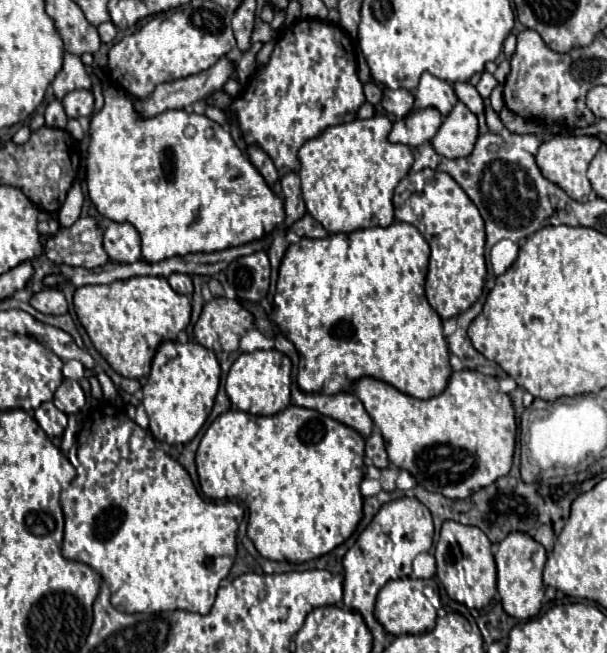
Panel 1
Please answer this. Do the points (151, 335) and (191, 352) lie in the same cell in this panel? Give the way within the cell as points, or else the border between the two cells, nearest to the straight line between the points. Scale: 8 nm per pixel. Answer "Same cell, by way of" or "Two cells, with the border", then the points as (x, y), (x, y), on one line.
Two cells, with the border (143, 380), (151, 372), (151, 364), (159, 346), (167, 340), (180, 340)

